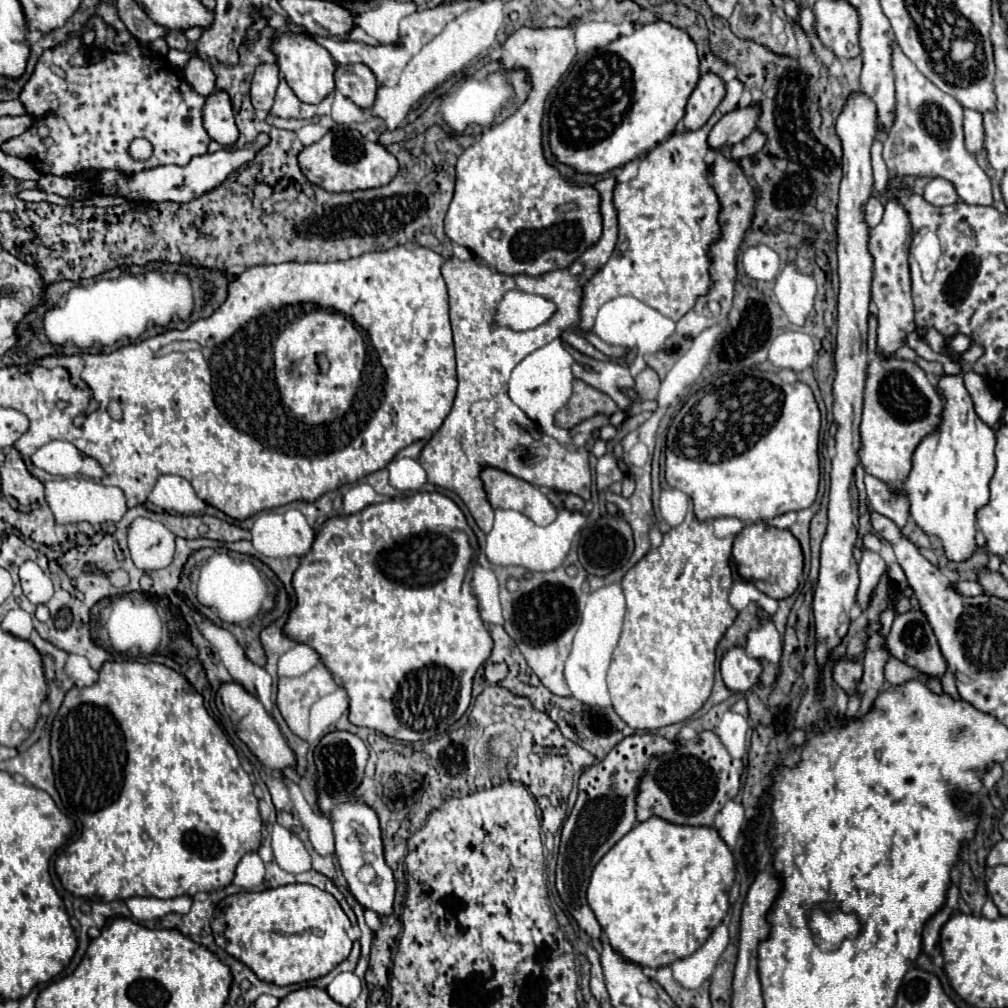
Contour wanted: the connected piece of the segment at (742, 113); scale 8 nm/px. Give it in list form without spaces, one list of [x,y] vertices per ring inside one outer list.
[[[748,106],[748,108],[736,108],[728,112],[708,134],[708,146],[714,150],[726,150],[732,148],[734,144],[742,142],[758,122],[758,106]]]

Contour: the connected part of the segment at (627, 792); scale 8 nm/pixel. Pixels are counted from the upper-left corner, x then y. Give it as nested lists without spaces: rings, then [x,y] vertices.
[[[632,734],[622,742],[618,742],[602,762],[586,768],[584,774],[580,776],[578,800],[562,826],[562,842],[556,862],[556,890],[566,910],[578,922],[580,930],[588,938],[592,938],[594,948],[598,952],[602,948],[602,928],[586,902],[588,876],[592,874],[592,868],[600,862],[600,856],[604,856],[604,852],[608,852],[608,848],[612,848],[612,844],[616,844],[620,836],[628,834],[634,828],[636,786],[646,770],[648,760],[652,756],[660,756],[672,750],[674,750],[674,742],[658,734]]]

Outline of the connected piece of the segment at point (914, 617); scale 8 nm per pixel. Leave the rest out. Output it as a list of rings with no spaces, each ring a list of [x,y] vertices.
[[[914,606],[914,608],[908,610],[908,612],[896,614],[894,624],[892,624],[890,632],[888,632],[886,642],[888,642],[888,650],[890,650],[890,654],[892,654],[894,658],[898,658],[898,660],[902,660],[902,662],[918,668],[920,672],[928,674],[928,676],[930,676],[928,686],[930,686],[934,692],[938,692],[938,694],[942,692],[938,678],[946,672],[946,660],[944,660],[944,656],[942,656],[942,652],[940,652],[940,648],[938,648],[938,642],[936,642],[936,638],[934,638],[934,632],[932,632],[932,628],[930,628],[924,612],[922,612],[918,606]]]

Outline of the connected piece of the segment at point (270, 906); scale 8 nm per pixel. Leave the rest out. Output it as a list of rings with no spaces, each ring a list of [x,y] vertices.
[[[288,884],[262,892],[238,892],[226,896],[218,902],[212,920],[214,942],[230,956],[244,962],[260,980],[276,986],[290,986],[306,980],[316,980],[320,976],[326,976],[340,962],[344,962],[352,950],[348,928],[350,920],[336,902],[336,898],[312,884]]]

